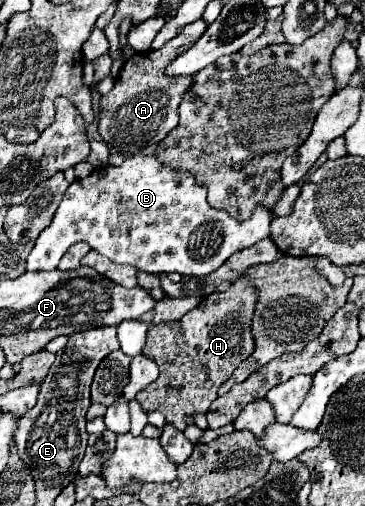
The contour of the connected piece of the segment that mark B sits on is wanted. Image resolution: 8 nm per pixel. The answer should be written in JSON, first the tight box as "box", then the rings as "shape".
{"box":[26,154,272,276],"shape":[[[134,154],[126,158],[122,166],[104,166],[98,170],[98,174],[94,170],[88,178],[74,180],[68,186],[52,224],[40,232],[28,256],[26,270],[54,270],[70,246],[76,242],[86,242],[92,250],[100,252],[112,262],[130,264],[150,274],[180,272],[182,276],[206,276],[218,270],[234,252],[252,248],[260,240],[270,238],[270,220],[272,214],[264,206],[258,206],[248,220],[240,222],[230,218],[226,212],[216,210],[206,202],[206,188],[198,186],[192,176],[168,170],[154,156]]]}

